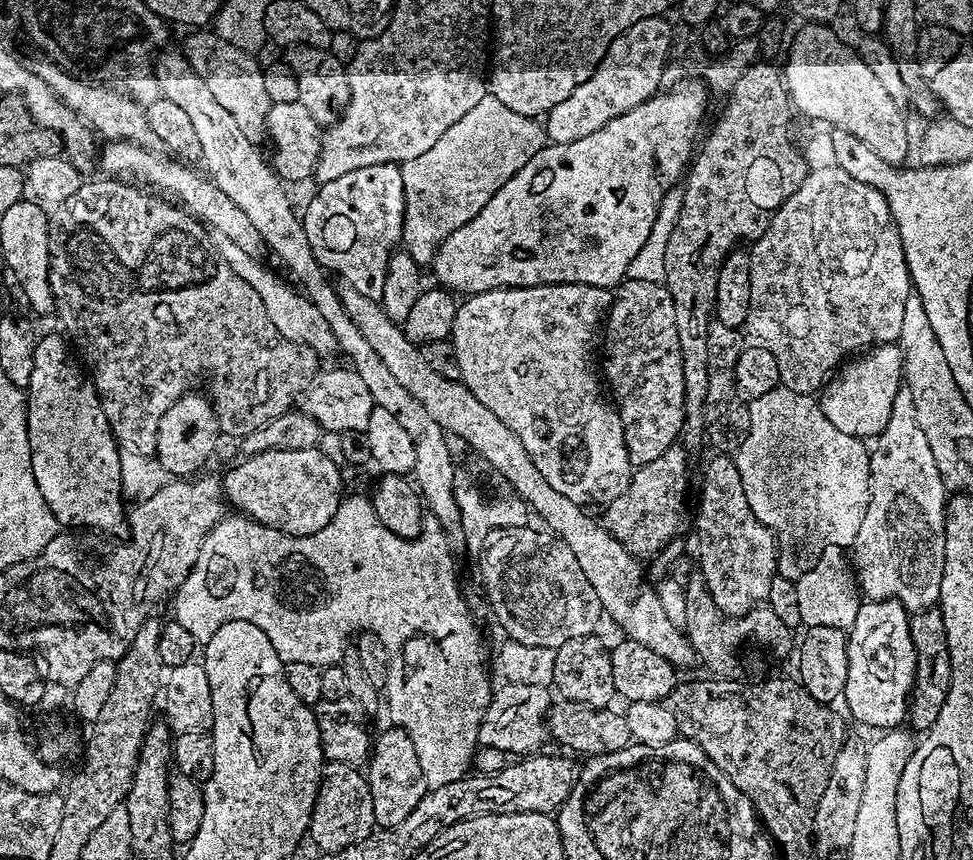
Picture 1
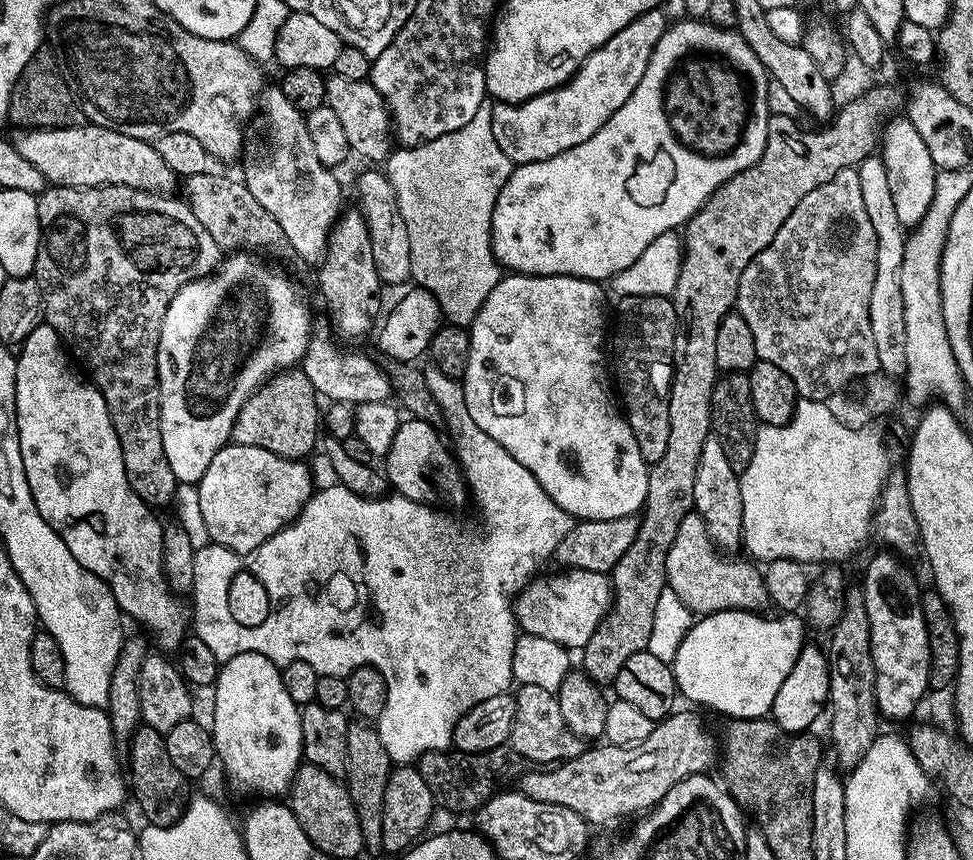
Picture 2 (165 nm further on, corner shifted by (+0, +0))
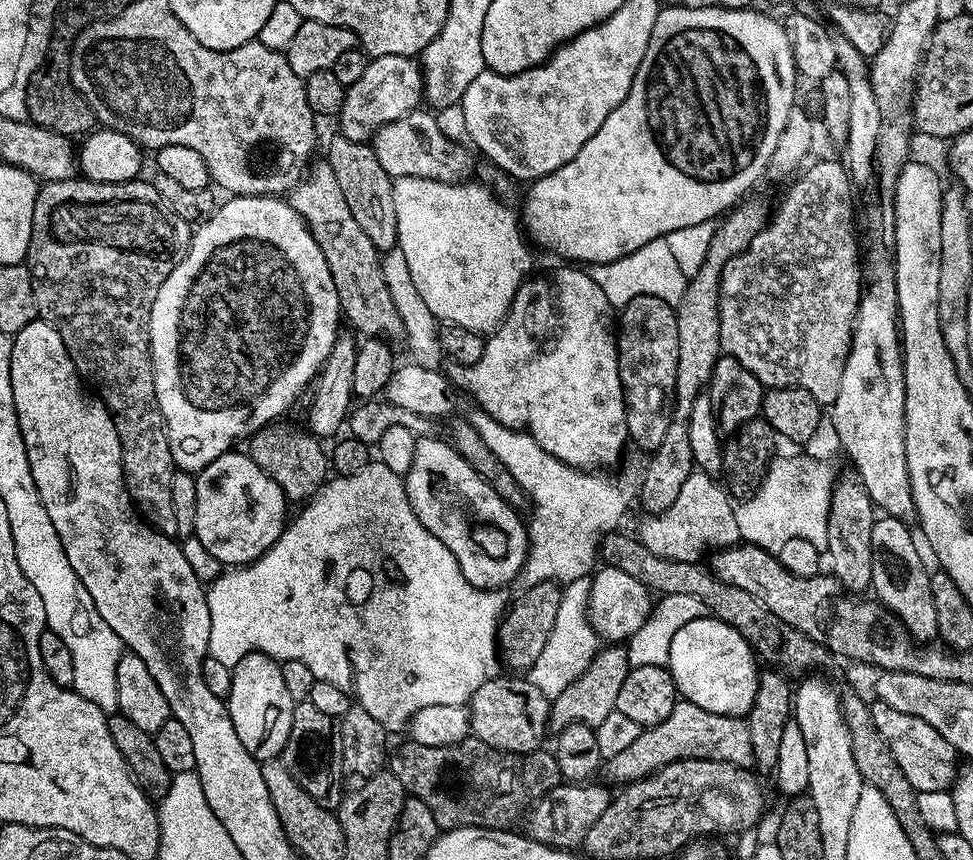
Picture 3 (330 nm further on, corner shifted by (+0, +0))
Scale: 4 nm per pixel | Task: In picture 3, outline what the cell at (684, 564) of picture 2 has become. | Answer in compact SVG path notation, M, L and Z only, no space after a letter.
M694 470L690 478L686 478L682 490L678 490L678 498L674 498L674 506L644 519L648 520L640 524L639 540L658 554L658 558L670 558L674 562L694 564L701 559L704 548L719 550L741 543L734 501L727 487L719 479L699 470Z

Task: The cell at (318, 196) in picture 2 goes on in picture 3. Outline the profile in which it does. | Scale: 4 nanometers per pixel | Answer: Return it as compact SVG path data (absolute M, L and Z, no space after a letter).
M327 162L313 163L306 175L290 192L292 208L308 223L322 254L326 254L326 264L330 266L330 276L338 290L338 302L345 321L348 320L361 332L364 338L399 337L404 331L402 318L390 298L390 290L382 279L381 253L376 251L374 242L366 238L362 226L350 214L350 205L334 178Z

